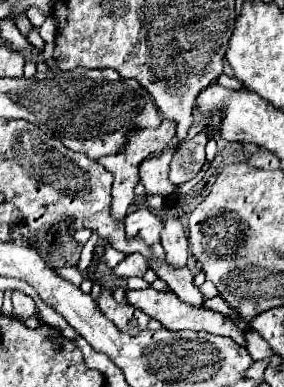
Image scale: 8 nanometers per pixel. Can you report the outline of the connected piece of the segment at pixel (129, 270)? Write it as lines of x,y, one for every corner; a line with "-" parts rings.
130,254
114,268
114,272
118,276
124,276
124,278
142,276
146,270
148,270
148,264
146,264
146,258
142,254

